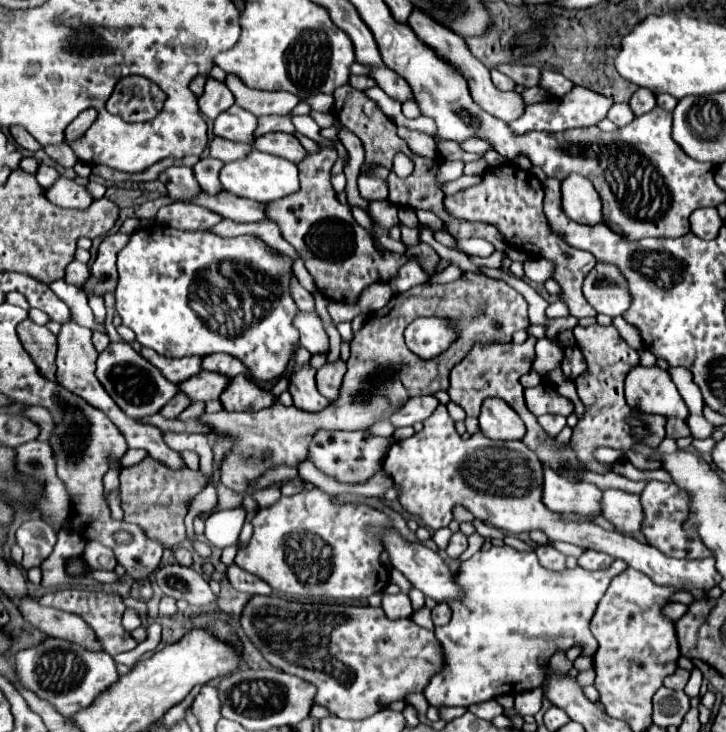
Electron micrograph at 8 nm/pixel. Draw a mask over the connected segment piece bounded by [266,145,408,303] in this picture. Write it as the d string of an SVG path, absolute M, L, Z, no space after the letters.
M320 145L318 153L308 153L298 163L300 191L268 203L266 217L278 223L284 239L298 251L318 291L328 299L352 303L370 283L389 281L408 259L405 255L376 249L372 235L354 221L350 207L336 199L336 191L330 185L336 159L338 151L334 147Z

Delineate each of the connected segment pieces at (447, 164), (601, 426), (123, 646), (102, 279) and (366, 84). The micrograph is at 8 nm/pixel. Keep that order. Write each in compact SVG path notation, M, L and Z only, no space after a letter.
M442 161L438 167L438 173L436 173L436 183L444 185L448 181L458 179L462 175L462 167L464 167L464 163L460 163L460 161Z
M576 325L572 329L574 333L574 339L576 339L576 345L580 347L582 355L584 355L584 361L586 361L586 371L582 375L576 377L576 387L578 387L578 397L584 405L584 417L578 419L576 427L574 427L574 435L572 435L572 441L574 443L574 449L578 451L578 459L582 459L582 463L586 463L586 469L588 471L600 471L600 473L606 473L610 471L610 465L606 463L600 463L596 457L594 457L594 451L598 447L610 447L610 449L618 449L624 453L624 457L638 469L658 469L660 467L660 461L658 459L652 459L652 457L646 457L646 455L640 455L640 453L634 453L634 445L646 445L646 447L652 447L656 449L662 439L666 437L666 431L664 431L664 423L666 419L664 417L654 417L654 415L638 415L650 429L650 435L646 435L646 439L636 439L628 421L630 417L634 415L632 407L626 403L624 396L624 381L626 375L630 373L630 369L634 369L636 365L640 365L640 355L636 349L632 349L618 333L618 329L614 325L588 325L588 327L580 327Z
M58 589L58 591L44 593L38 599L38 603L82 615L82 619L86 619L86 623L90 623L90 627L94 627L98 639L102 639L104 651L108 655L112 655L112 657L118 655L118 653L130 651L130 649L134 649L138 645L136 639L132 639L132 635L122 629L122 615L124 615L126 607L124 607L122 599L116 597L116 595L106 595L106 593L100 593L100 591L88 591L88 589Z
M124 233L108 235L102 241L102 245L98 249L98 257L90 269L90 279L86 283L86 287L90 291L94 291L96 295L104 295L108 291L116 289L116 279L118 279L116 255L122 247L126 247L128 241L130 241L130 235L124 235Z
M353 74L349 77L349 84L360 91L364 91L365 89L376 85L375 81L368 76Z

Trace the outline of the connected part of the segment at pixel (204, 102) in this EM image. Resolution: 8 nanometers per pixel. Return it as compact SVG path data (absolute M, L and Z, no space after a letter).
M212 77L208 79L206 83L206 89L202 93L202 97L198 99L198 107L200 111L208 117L208 119L216 119L220 113L224 113L226 109L230 109L234 105L234 95L232 91L220 83L220 81L214 81Z

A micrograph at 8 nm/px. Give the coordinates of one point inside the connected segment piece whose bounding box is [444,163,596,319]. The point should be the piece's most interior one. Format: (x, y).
(509, 198)

